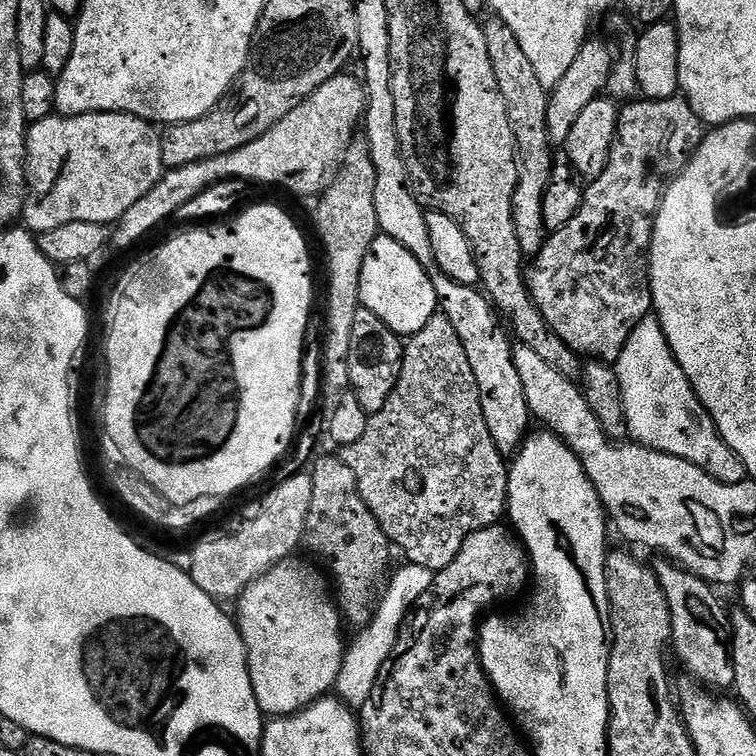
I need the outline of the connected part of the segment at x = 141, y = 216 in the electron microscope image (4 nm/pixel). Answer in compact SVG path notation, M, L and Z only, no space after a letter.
M348 75L335 76L330 78L330 82L318 86L318 90L314 90L314 94L310 94L310 98L302 102L302 106L294 106L294 110L290 110L290 114L286 114L282 122L266 130L262 138L254 138L254 142L230 154L218 154L202 162L192 162L190 166L167 169L163 178L154 186L154 190L150 190L150 194L142 194L142 198L138 198L138 202L134 202L130 210L126 210L123 218L116 221L114 231L110 236L111 243L117 244L120 248L128 248L131 244L138 243L151 228L166 223L168 219L171 221L176 211L186 206L186 202L198 198L198 194L202 194L207 188L214 187L215 184L225 184L227 180L239 180L252 186L273 184L274 187L285 188L286 191L293 192L296 196L319 197L321 192L328 189L333 178L340 173L348 147L352 145L353 140L357 139L356 127L357 130L361 127L364 112L368 108L368 92L364 89L363 79L356 77L355 80L354 77Z

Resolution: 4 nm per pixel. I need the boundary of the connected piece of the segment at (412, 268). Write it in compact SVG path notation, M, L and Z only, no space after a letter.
M383 234L377 236L370 246L370 254L366 254L366 262L362 262L360 303L363 311L378 314L401 338L418 334L438 312L434 282L430 282L426 270L422 270L422 262L418 262L406 246Z

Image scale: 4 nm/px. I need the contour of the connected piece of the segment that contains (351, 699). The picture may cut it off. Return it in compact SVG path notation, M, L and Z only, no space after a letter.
M407 562L401 563L401 565L397 572L395 569L391 573L390 579L375 605L371 624L366 628L359 629L355 633L356 637L353 640L351 637L350 643L344 649L342 670L338 670L334 692L339 699L343 700L353 710L364 708L371 696L377 695L382 673L391 661L397 645L402 640L402 629L405 627L406 621L414 605L420 601L422 594L426 594L426 590L430 590L432 585L434 573L426 566L418 566Z

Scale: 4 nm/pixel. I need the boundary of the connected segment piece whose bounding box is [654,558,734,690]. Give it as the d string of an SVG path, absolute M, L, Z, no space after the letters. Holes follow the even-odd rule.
M667 558L657 559L657 564L654 564L654 571L658 582L662 586L662 590L666 594L666 602L670 606L670 614L672 615L672 634L673 637L688 636L693 632L696 636L712 636L712 640L680 640L677 639L674 644L674 656L684 663L684 668L688 671L687 675L695 680L697 684L709 690L726 690L732 688L734 682L734 662L732 661L732 645L728 639L730 636L730 616L726 611L712 612L712 592L714 592L713 585L709 584L707 580L700 580L696 576L690 575L685 568L680 565L672 563ZM692 612L696 616L701 616L704 621L699 624L698 621L692 620Z

